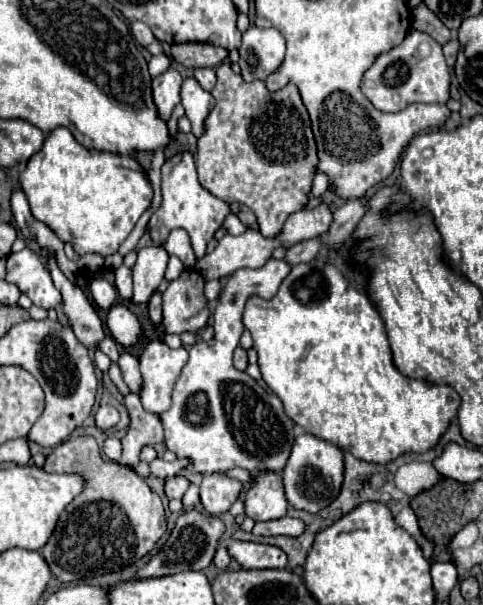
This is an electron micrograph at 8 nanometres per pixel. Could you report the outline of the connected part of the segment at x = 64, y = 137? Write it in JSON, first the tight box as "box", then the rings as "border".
{"box":[20,126,152,256],"border":[[[64,126],[54,128],[44,142],[44,148],[28,160],[26,170],[20,174],[22,192],[28,198],[32,216],[46,226],[52,228],[52,232],[62,240],[72,244],[74,252],[78,256],[84,254],[100,254],[110,256],[118,250],[118,246],[126,240],[126,236],[132,232],[136,220],[142,216],[142,212],[152,202],[152,184],[148,180],[146,170],[132,158],[122,156],[114,152],[102,152],[102,150],[88,150],[82,144],[78,144],[72,136],[72,132]]]}

